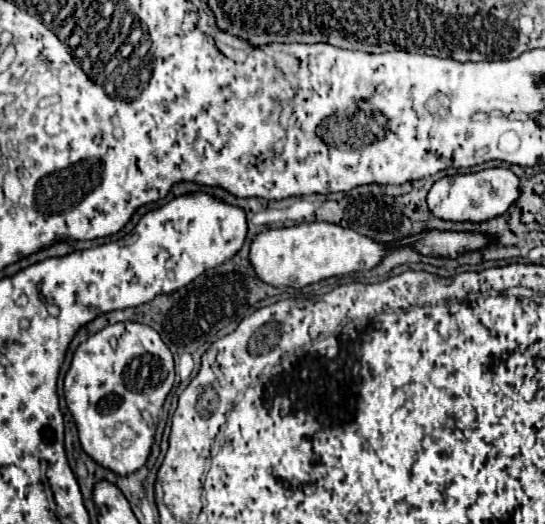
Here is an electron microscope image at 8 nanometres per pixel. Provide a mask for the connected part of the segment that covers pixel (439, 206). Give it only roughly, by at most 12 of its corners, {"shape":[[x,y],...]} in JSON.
{"shape":[[494,167],[442,177],[426,201],[440,219],[478,223],[520,197]]}

